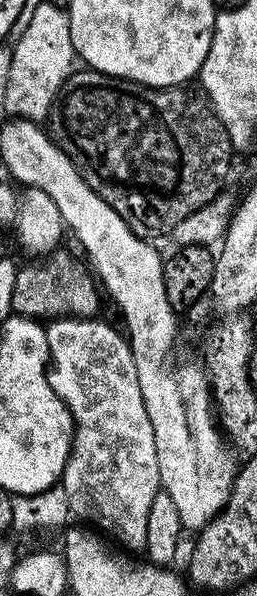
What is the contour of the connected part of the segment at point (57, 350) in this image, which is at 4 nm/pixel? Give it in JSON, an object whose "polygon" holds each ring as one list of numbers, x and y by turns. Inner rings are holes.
{"polygon":[[56,318,45,326,51,387,69,408,75,425,61,485,65,500,69,500,71,514,79,517,76,519,80,523,102,532,108,539,116,538,121,545,128,546,123,547,128,551,142,551,145,532,149,532,149,508,153,508,153,500,161,493,157,444,153,440,153,424,149,424,149,416,145,412,131,343,109,323,99,321,95,318]]}

